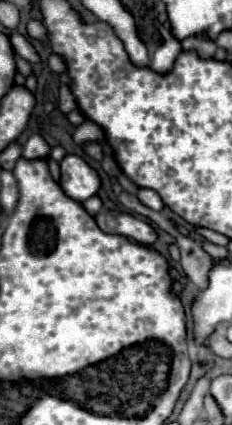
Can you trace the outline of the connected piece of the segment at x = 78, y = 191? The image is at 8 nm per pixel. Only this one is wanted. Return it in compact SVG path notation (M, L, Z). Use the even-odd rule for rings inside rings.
M64 156L64 160L60 162L60 170L60 186L70 198L84 202L98 192L100 178L96 170L92 170L80 156Z

